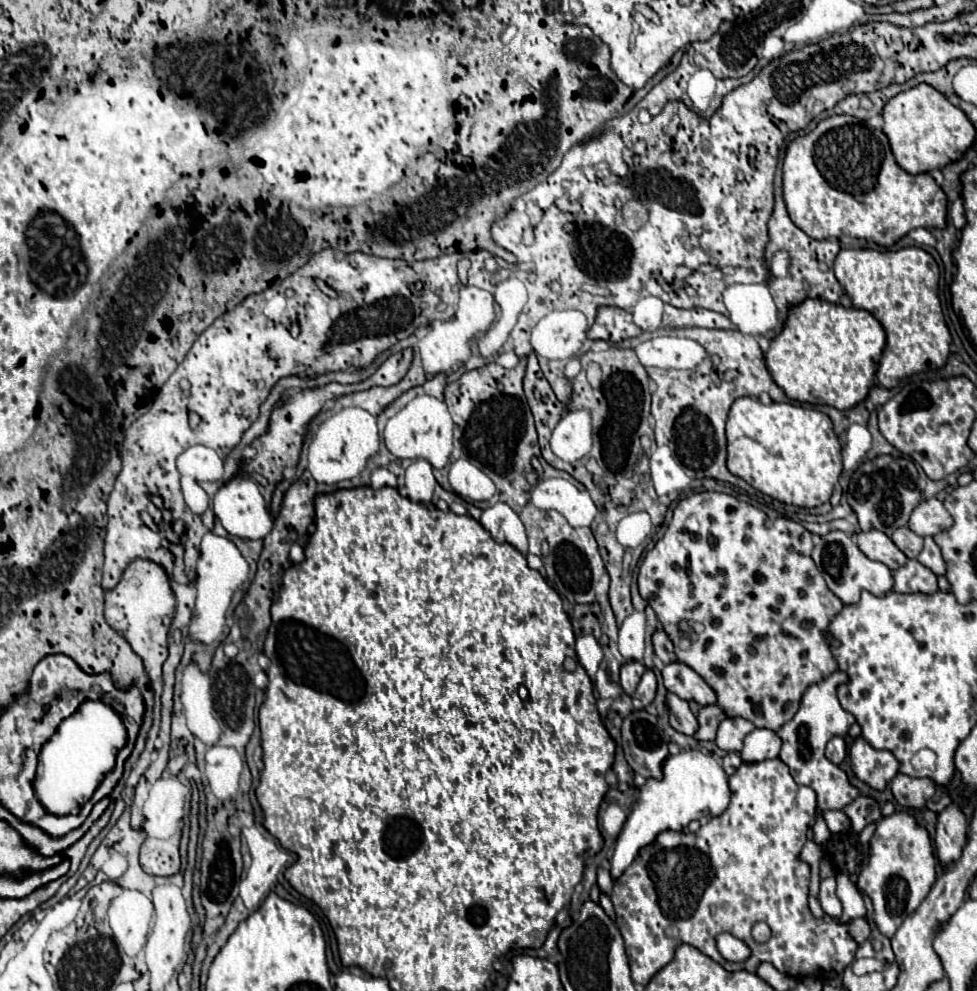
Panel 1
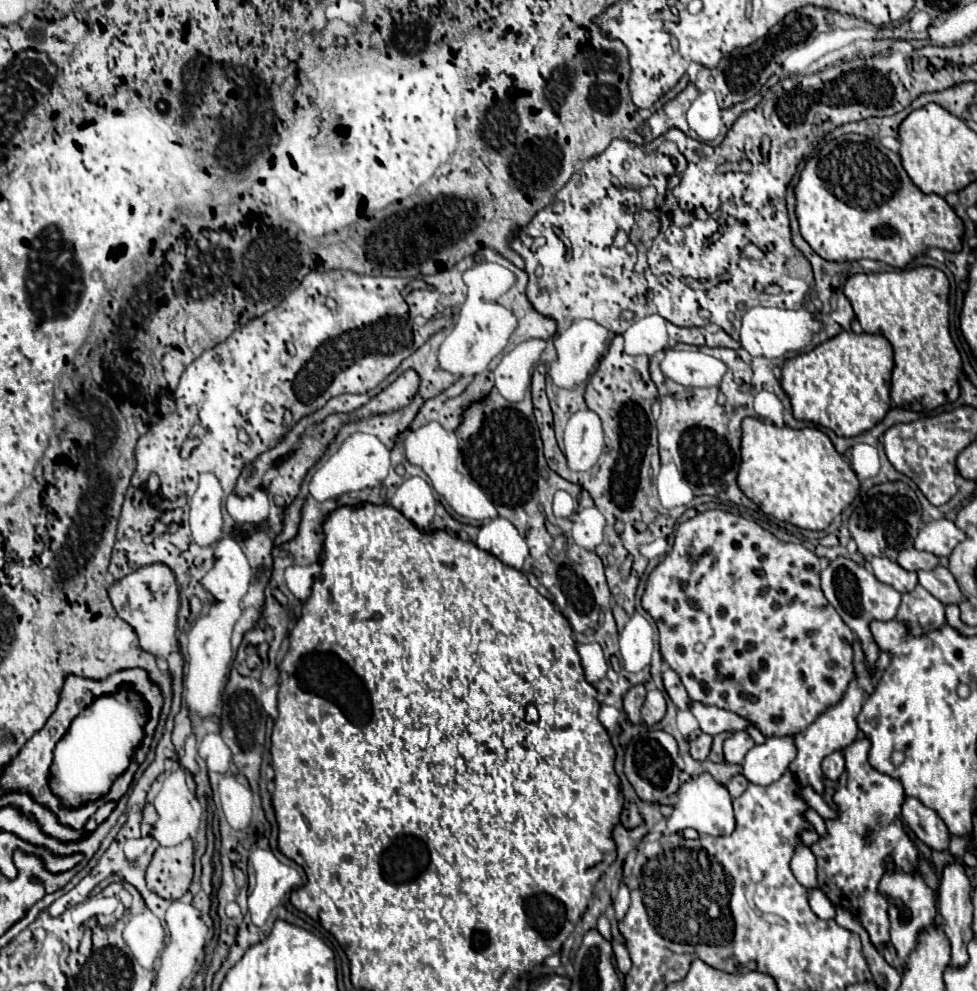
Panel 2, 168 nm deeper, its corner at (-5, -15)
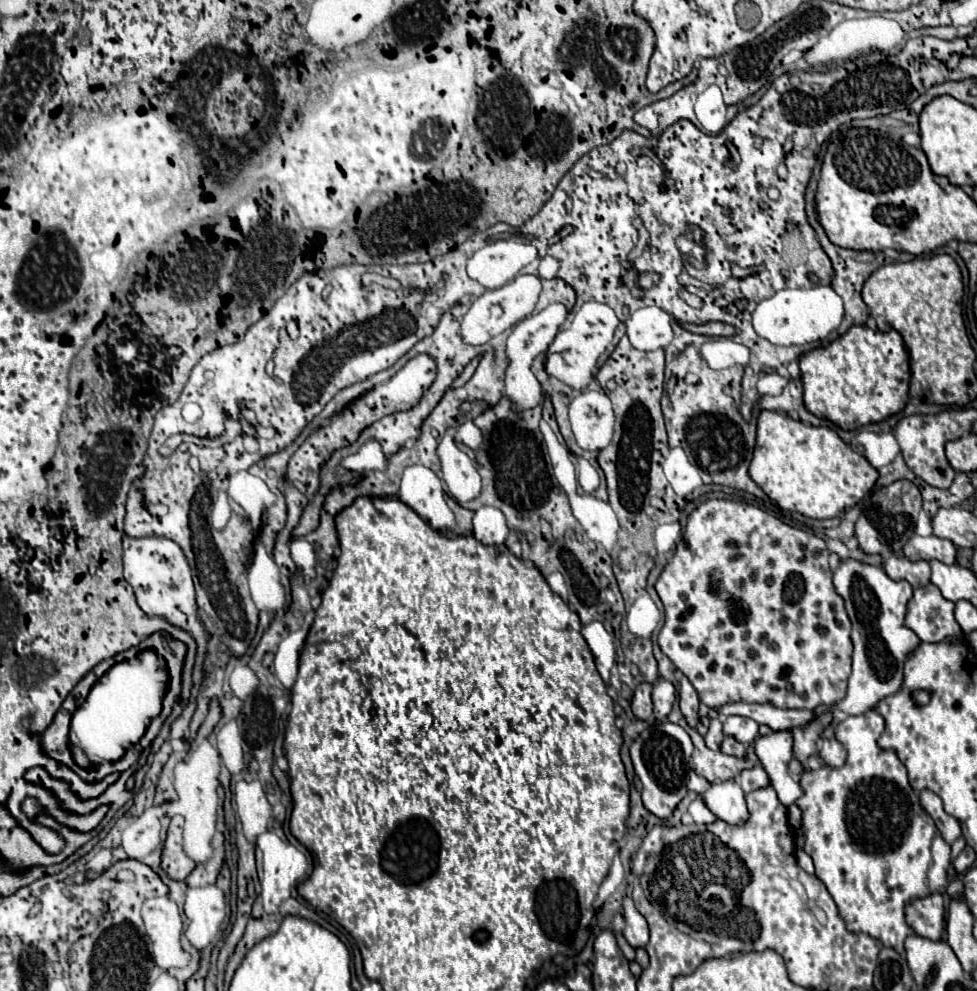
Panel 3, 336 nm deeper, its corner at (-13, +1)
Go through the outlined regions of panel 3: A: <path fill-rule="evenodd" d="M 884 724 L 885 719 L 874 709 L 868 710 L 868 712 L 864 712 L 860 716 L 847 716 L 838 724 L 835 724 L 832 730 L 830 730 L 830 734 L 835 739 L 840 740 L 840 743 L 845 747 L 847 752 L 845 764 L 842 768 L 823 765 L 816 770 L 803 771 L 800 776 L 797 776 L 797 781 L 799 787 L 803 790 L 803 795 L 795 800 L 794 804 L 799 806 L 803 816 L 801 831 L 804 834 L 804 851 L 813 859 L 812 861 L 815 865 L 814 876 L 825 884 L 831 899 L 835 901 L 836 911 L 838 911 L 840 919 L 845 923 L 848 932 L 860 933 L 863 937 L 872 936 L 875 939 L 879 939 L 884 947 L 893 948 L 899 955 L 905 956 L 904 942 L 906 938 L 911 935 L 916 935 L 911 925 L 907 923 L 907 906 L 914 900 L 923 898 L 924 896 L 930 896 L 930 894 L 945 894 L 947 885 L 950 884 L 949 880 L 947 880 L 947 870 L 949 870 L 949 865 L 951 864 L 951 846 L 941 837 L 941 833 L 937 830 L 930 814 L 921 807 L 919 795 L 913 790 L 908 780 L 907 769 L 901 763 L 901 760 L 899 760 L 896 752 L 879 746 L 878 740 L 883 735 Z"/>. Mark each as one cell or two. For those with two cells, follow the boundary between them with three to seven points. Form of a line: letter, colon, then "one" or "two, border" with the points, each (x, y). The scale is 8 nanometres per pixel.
A: one

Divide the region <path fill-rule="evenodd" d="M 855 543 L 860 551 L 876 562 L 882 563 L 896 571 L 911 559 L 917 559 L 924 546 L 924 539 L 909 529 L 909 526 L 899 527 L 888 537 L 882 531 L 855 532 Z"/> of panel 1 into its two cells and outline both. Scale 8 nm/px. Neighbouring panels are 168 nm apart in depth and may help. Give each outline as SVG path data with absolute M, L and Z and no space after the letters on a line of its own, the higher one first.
M909 526L896 529L894 534L891 534L891 541L893 541L895 548L909 560L917 559L924 546L923 537L916 535L909 529Z
M871 529L871 531L855 532L855 543L860 548L860 551L876 562L882 563L891 569L896 571L899 567L907 564L908 557L903 556L903 553L899 552L891 537L888 537L882 531L877 529Z

